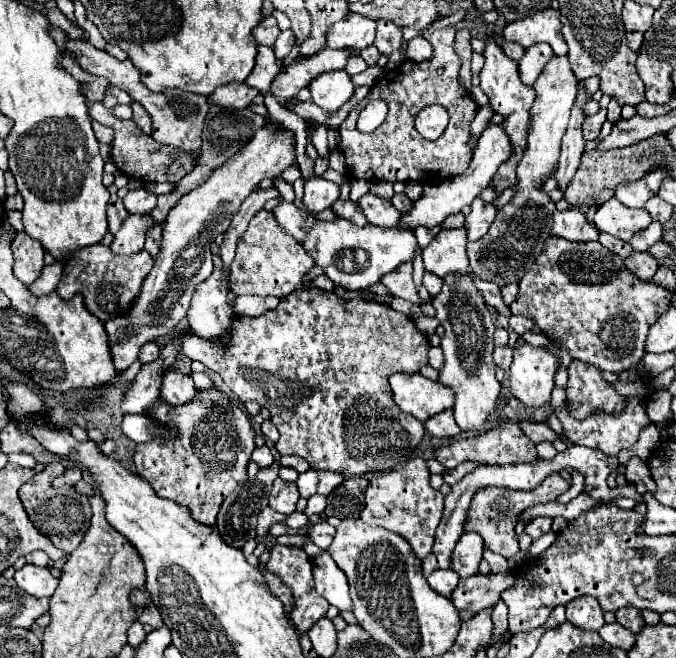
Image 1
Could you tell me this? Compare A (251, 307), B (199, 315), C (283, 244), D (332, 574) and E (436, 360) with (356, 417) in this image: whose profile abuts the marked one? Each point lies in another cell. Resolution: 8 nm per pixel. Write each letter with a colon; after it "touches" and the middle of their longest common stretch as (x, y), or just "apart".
A: touches (260, 314)
B: touches (205, 338)
C: touches (291, 292)
D: apart
E: touches (427, 354)

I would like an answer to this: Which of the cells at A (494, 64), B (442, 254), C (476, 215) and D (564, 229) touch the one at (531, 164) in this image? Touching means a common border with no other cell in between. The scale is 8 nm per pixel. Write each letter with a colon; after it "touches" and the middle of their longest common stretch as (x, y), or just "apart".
A: touches (527, 136)
B: touches (467, 255)
C: touches (487, 229)
D: touches (551, 221)

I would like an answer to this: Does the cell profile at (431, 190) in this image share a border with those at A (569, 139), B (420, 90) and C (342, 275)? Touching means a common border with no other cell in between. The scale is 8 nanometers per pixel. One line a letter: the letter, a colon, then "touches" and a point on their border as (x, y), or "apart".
A: apart
B: touches (454, 176)
C: touches (404, 228)

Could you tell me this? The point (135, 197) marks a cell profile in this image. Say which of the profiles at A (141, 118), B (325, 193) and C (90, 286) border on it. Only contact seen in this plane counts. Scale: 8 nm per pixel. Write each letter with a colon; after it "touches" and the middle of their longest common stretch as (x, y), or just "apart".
A: apart
B: apart
C: apart

